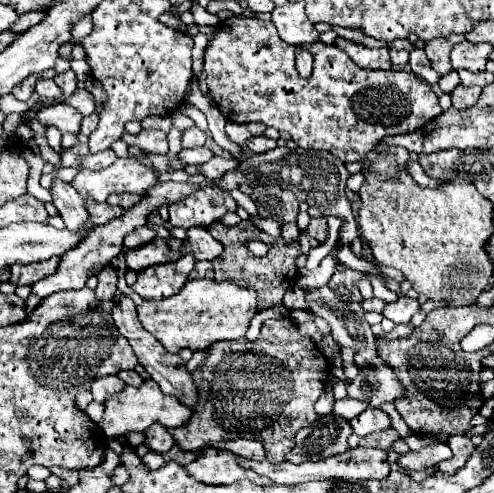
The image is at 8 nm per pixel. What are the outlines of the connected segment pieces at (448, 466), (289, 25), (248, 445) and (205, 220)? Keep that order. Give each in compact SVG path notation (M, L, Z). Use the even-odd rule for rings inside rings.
M450 436L450 440L448 440L448 446L450 446L450 450L454 452L454 456L450 458L450 460L444 460L444 462L440 462L438 464L438 470L440 472L446 472L446 474L454 474L454 472L458 472L464 464L466 464L466 460L468 460L468 456L474 452L474 444L472 444L472 440L470 440L470 436Z
M288 2L280 8L274 8L272 22L278 28L280 38L292 46L304 46L318 40L318 32L308 20L304 4L300 2Z
M230 440L228 444L208 444L208 446L216 446L216 448L224 448L240 458L250 458L250 460L264 460L266 452L262 448L262 442L258 440Z
M202 188L188 196L182 204L170 204L170 224L192 228L208 226L222 218L226 212L234 212L234 198L218 188Z

